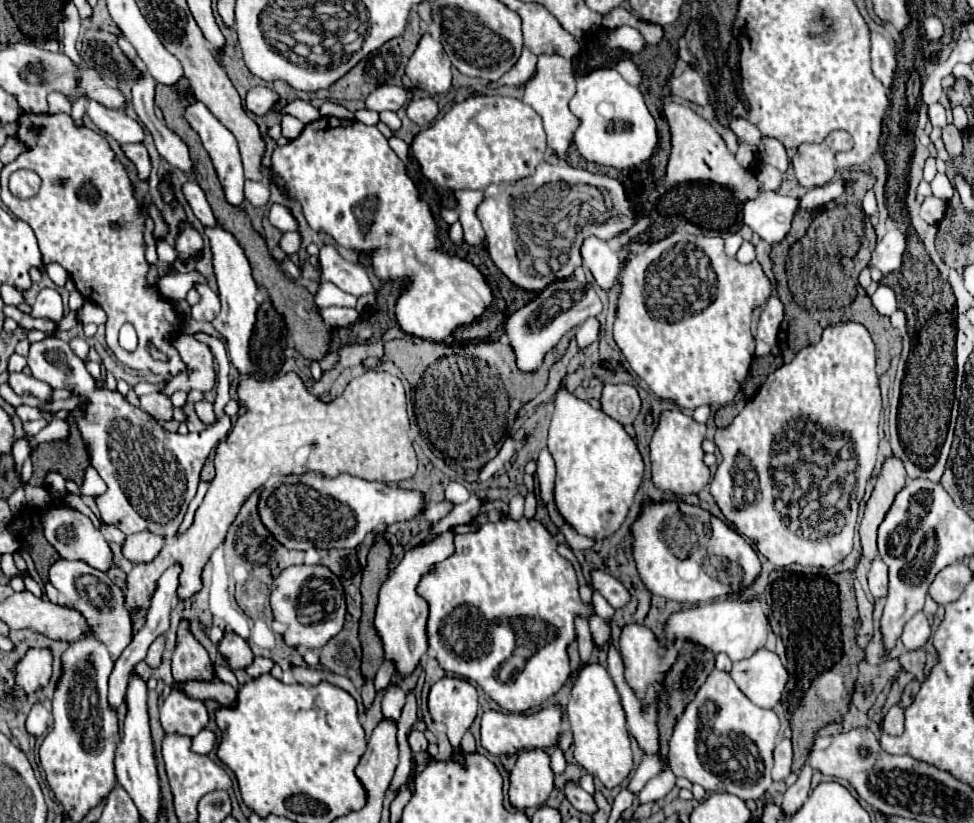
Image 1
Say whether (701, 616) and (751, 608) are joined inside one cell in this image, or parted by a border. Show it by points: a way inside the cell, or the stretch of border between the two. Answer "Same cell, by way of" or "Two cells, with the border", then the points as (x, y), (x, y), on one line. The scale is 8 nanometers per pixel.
Same cell, by way of (726, 616)

